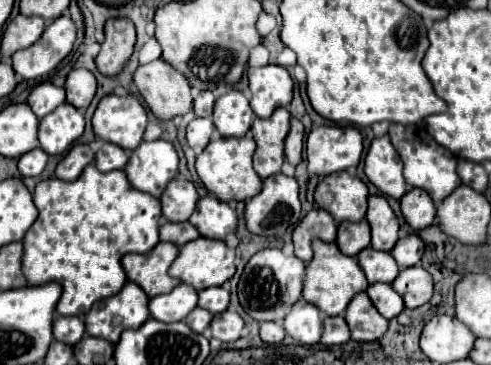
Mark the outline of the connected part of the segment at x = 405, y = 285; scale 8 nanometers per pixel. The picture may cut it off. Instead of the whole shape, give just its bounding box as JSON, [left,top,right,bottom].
[392,265,434,309]

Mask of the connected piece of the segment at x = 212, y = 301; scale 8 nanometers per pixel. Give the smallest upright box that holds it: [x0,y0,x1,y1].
[198,287,230,315]

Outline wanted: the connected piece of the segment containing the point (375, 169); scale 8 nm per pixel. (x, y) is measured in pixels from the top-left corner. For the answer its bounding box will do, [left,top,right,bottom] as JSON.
[364,137,408,199]

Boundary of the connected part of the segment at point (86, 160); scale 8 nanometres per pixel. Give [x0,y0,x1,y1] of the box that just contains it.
[56,145,94,181]

